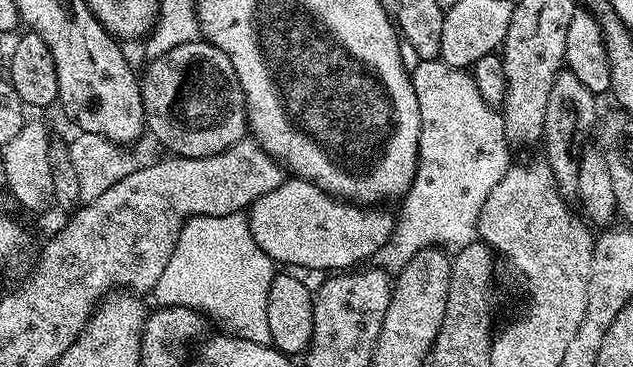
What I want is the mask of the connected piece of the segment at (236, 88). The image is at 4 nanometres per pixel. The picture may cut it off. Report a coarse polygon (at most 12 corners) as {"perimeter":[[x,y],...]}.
{"perimeter":[[204,40],[139,78],[148,133],[178,158],[246,137],[235,66]]}

